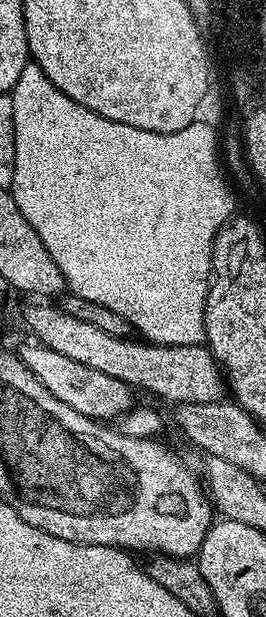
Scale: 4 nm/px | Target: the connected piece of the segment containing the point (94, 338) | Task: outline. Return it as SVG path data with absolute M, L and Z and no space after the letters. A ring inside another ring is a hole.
M33 302L30 308L21 312L21 320L30 332L32 339L45 348L55 350L55 354L67 354L75 362L83 362L83 366L91 366L91 370L99 370L102 374L111 374L111 378L119 378L119 382L129 385L134 390L142 388L153 396L162 396L170 400L170 405L179 404L206 404L222 399L227 392L227 384L223 379L223 369L208 347L196 344L195 346L175 346L174 344L151 344L141 338L126 338L107 334L96 326L90 326L80 318L67 314L64 307L57 308L53 302Z

